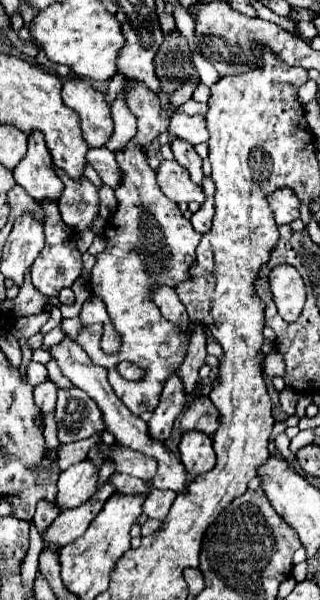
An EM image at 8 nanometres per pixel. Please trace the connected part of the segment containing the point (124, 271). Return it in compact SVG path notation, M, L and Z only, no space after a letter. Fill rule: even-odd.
M141 83L131 85L125 93L131 113L139 119L139 129L127 149L115 153L119 167L123 169L123 181L115 189L119 207L105 231L107 247L97 255L97 263L91 271L91 291L107 305L111 323L121 335L121 347L117 353L105 353L101 349L103 325L99 323L83 327L77 335L77 343L95 365L107 369L107 379L125 407L133 415L141 415L145 411L155 411L165 381L179 369L183 355L187 355L187 343L191 337L189 331L179 331L179 327L163 319L159 307L151 301L151 289L159 285L175 287L179 281L189 279L189 267L195 263L195 249L201 235L193 229L191 221L183 217L177 203L163 195L155 181L155 171L147 163L147 151L143 147L151 145L151 141L169 127L169 119L163 117L157 93L149 91ZM121 361L139 365L147 371L145 377L139 383L123 379L117 373L117 365Z

